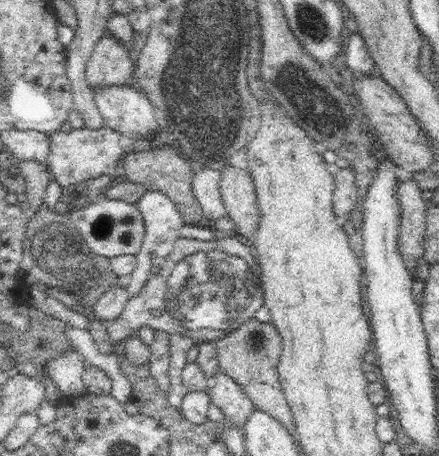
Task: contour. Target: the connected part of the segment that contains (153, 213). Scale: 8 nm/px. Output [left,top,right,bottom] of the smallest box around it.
[124,191,186,299]

